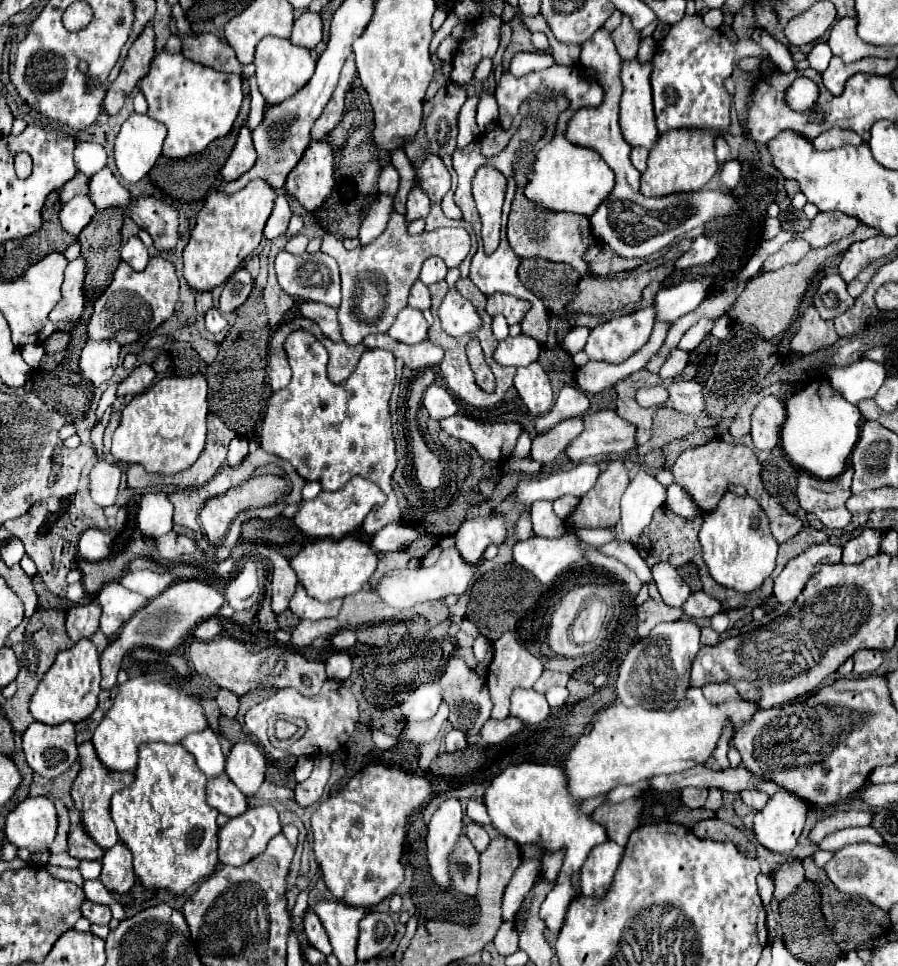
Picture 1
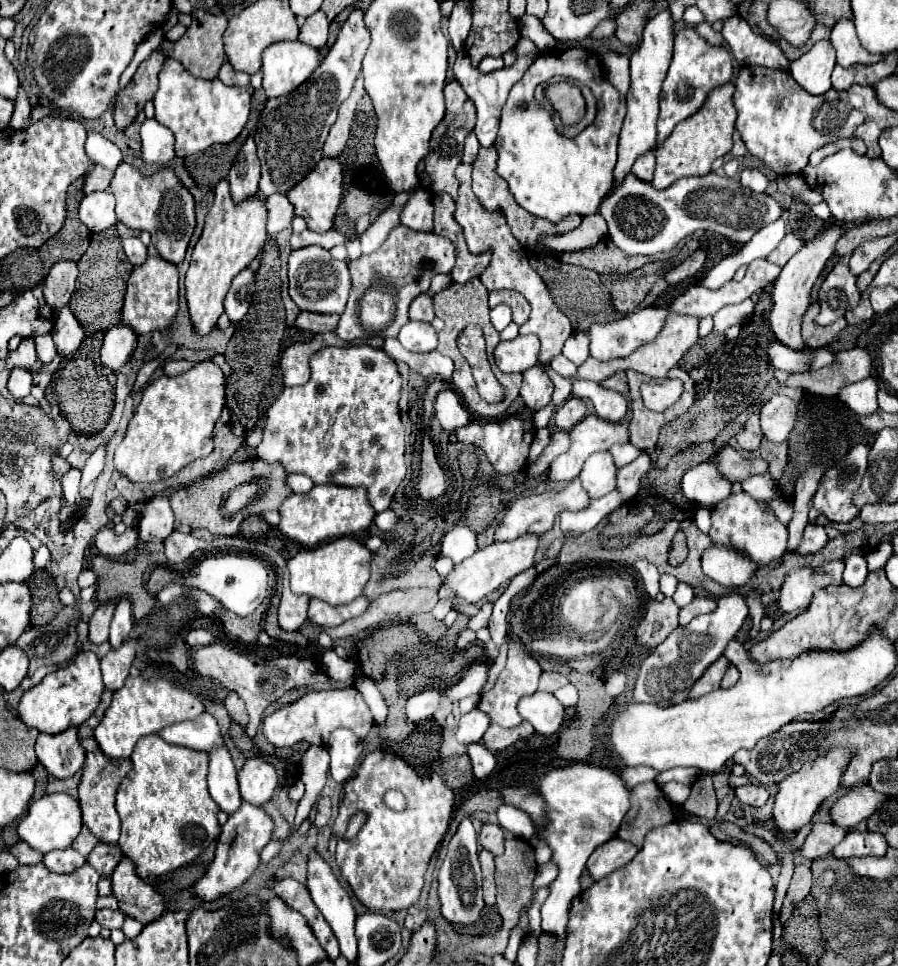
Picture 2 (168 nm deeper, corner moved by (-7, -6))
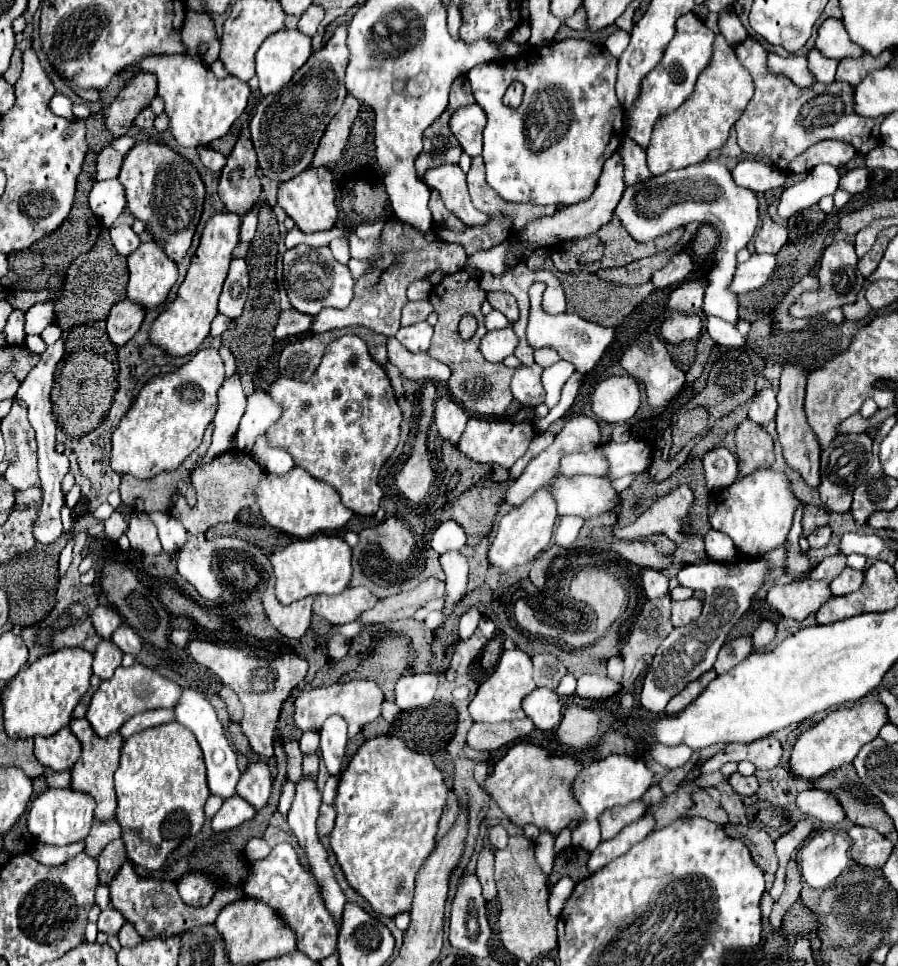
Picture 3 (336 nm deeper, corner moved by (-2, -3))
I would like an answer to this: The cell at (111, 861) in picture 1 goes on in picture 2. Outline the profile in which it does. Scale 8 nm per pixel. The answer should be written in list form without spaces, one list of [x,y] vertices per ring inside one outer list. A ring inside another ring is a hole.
[[[121,857],[111,875],[111,881],[113,895],[119,901],[119,911],[127,917],[133,917],[147,925],[165,913],[163,897],[153,889],[153,885],[145,883],[135,873],[135,865],[129,857]]]

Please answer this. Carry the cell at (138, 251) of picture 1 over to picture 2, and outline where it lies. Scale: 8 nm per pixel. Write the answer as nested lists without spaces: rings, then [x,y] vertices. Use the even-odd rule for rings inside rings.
[[[139,237],[123,239],[123,251],[133,265],[141,265],[147,259],[147,247],[139,241]]]

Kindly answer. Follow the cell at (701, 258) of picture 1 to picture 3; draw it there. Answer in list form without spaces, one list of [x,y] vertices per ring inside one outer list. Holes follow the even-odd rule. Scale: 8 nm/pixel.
[[[680,252],[662,270],[654,272],[652,282],[656,288],[666,288],[666,286],[684,282],[690,272],[692,272],[692,258],[690,258],[690,254]]]

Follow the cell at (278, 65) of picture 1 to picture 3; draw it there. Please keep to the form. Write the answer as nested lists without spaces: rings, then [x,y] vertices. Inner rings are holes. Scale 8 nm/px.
[[[280,30],[272,36],[268,36],[260,50],[256,52],[256,76],[260,80],[260,92],[272,94],[278,92],[284,84],[292,80],[292,76],[306,64],[306,60],[312,56],[312,44],[308,36],[302,36],[298,30]]]

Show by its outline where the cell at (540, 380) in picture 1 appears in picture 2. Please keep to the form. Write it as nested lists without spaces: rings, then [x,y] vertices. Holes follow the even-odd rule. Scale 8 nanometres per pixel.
[[[531,367],[523,371],[523,385],[521,385],[521,397],[529,409],[543,409],[551,401],[553,383],[549,375],[541,367]]]

